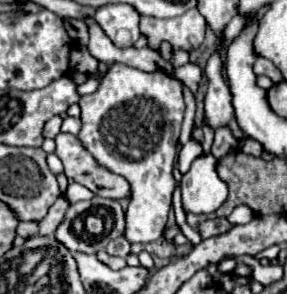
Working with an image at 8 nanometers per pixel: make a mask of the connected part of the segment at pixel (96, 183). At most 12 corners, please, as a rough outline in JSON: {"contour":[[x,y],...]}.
{"contour":[[75,135],[55,137],[67,179],[99,197],[131,199],[127,179],[99,167]]}

